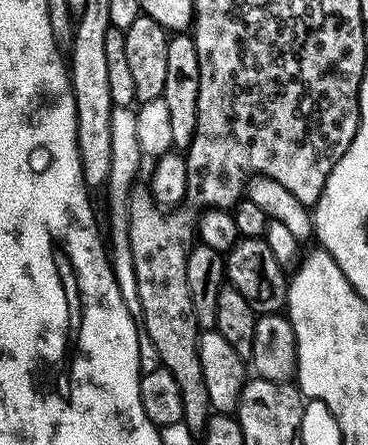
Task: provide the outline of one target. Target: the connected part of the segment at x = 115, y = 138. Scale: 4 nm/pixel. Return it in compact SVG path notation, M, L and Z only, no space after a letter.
M113 105L110 115L110 175L108 176L107 192L112 192L112 217L116 220L116 242L110 245L110 262L112 274L116 277L118 291L122 291L122 299L130 311L130 315L137 319L142 315L142 303L138 299L138 283L134 275L134 263L132 252L128 242L128 190L132 187L136 178L136 172L140 169L142 154L138 147L138 123L136 122L136 109L126 105Z

